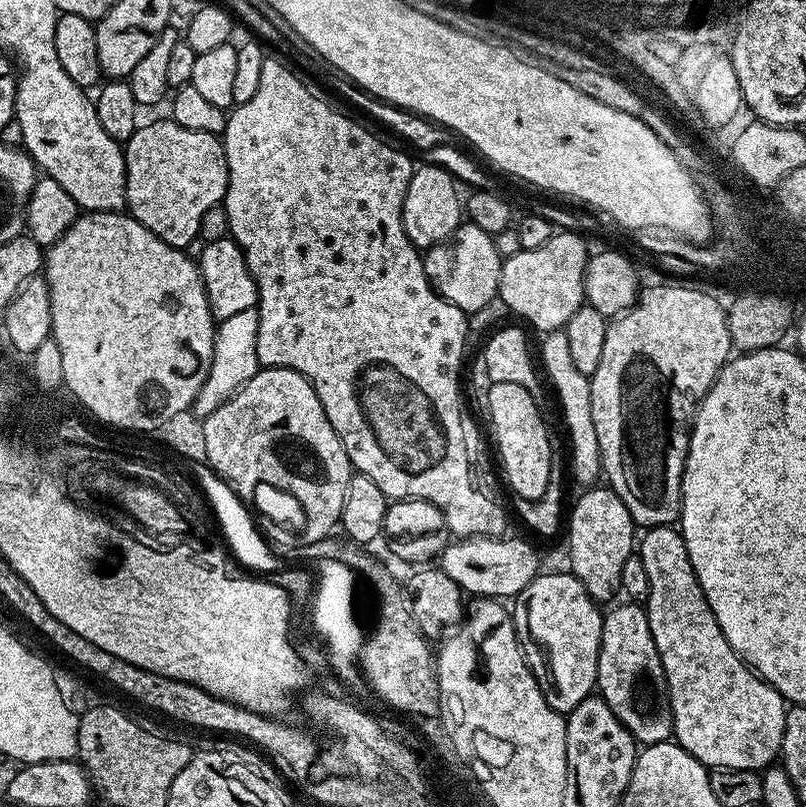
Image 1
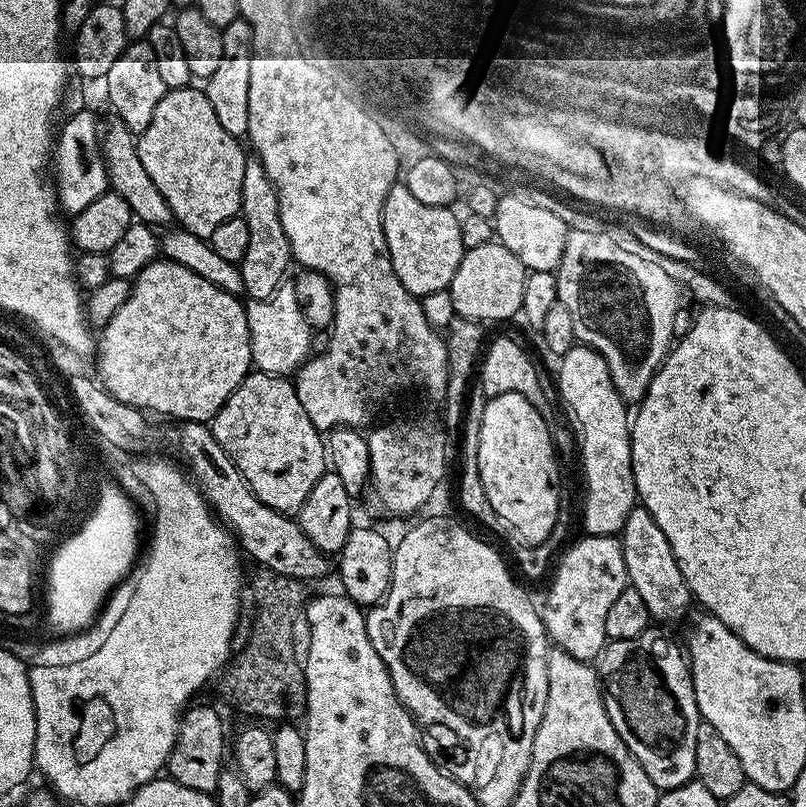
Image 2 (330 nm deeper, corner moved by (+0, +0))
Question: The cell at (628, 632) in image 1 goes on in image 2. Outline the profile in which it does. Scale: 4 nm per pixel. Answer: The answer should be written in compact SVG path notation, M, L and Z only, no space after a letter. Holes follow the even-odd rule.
M648 627L645 632L638 634L638 638L611 641L598 657L598 671L606 714L610 714L614 730L618 730L618 738L626 742L630 754L634 754L642 770L650 774L650 782L654 782L658 790L667 790L681 787L695 777L694 738L702 721L694 698L689 661L681 645L679 648L670 637L663 636L656 628L659 627Z

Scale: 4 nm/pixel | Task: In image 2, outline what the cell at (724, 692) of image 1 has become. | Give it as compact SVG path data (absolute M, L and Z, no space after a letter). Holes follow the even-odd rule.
M637 506L630 510L624 531L619 533L618 539L626 562L628 584L638 590L638 594L642 594L649 617L653 621L682 619L688 607L694 604L694 597L674 558L674 550L670 550L670 542L662 526L658 526L658 522L645 508Z

